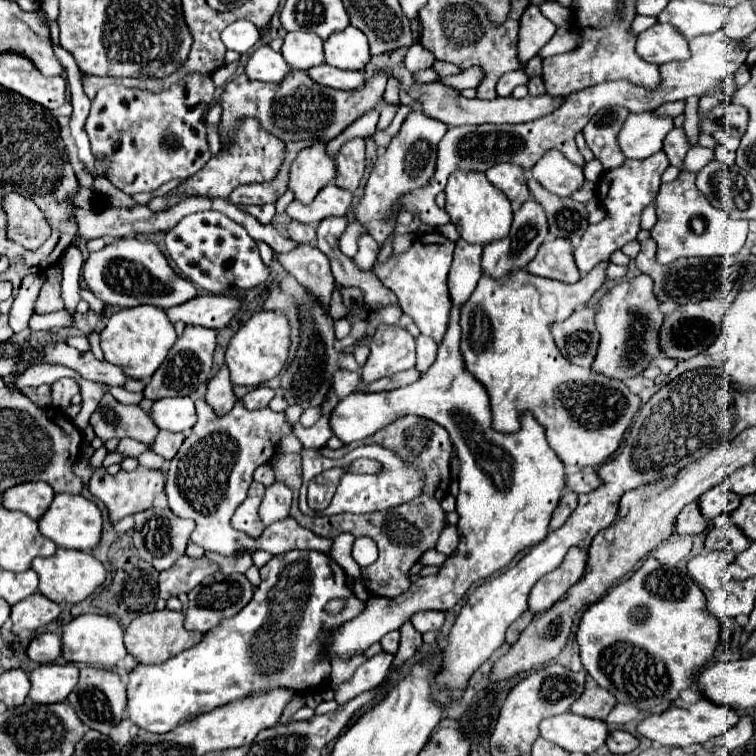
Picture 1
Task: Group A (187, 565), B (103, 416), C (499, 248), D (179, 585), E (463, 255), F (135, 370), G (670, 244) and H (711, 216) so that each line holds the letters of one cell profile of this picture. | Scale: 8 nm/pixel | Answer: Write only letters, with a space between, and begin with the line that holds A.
A D
B
C
E
F
G H

